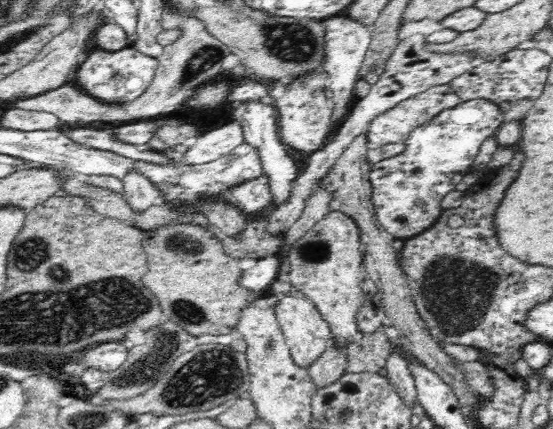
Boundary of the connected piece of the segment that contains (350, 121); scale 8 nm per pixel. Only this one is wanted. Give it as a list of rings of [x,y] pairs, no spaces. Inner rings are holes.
[[[414,34],[414,36],[398,42],[398,46],[394,48],[394,54],[390,55],[380,79],[371,86],[370,93],[365,98],[354,102],[346,120],[338,128],[337,136],[320,150],[310,154],[304,171],[293,182],[290,199],[285,204],[278,206],[267,218],[269,233],[283,235],[300,218],[304,206],[306,206],[304,202],[312,194],[312,189],[320,184],[334,166],[335,160],[340,158],[349,144],[354,142],[358,136],[367,133],[372,120],[378,114],[395,108],[400,102],[417,96],[434,86],[450,83],[454,78],[478,67],[481,62],[480,57],[469,54],[469,52],[430,52],[425,49],[424,40],[420,40],[420,34]]]

